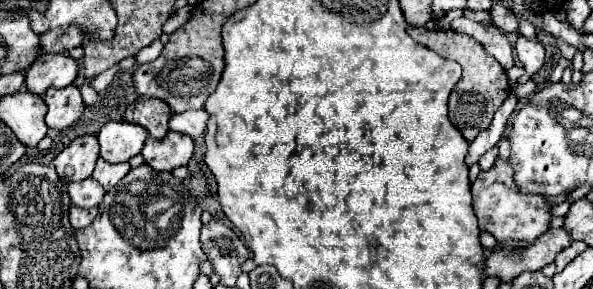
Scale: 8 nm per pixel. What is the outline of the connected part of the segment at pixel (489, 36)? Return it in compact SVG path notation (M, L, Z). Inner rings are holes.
M461 16L461 18L455 18L455 20L451 22L451 28L453 28L455 32L469 34L471 38L475 38L475 40L485 48L487 54L491 54L493 58L497 58L497 62L499 62L505 70L509 70L509 68L515 66L513 48L511 48L511 44L509 44L507 34L501 32L501 30L497 30L493 24L485 26L485 24L479 24L479 22L471 20L471 18Z

